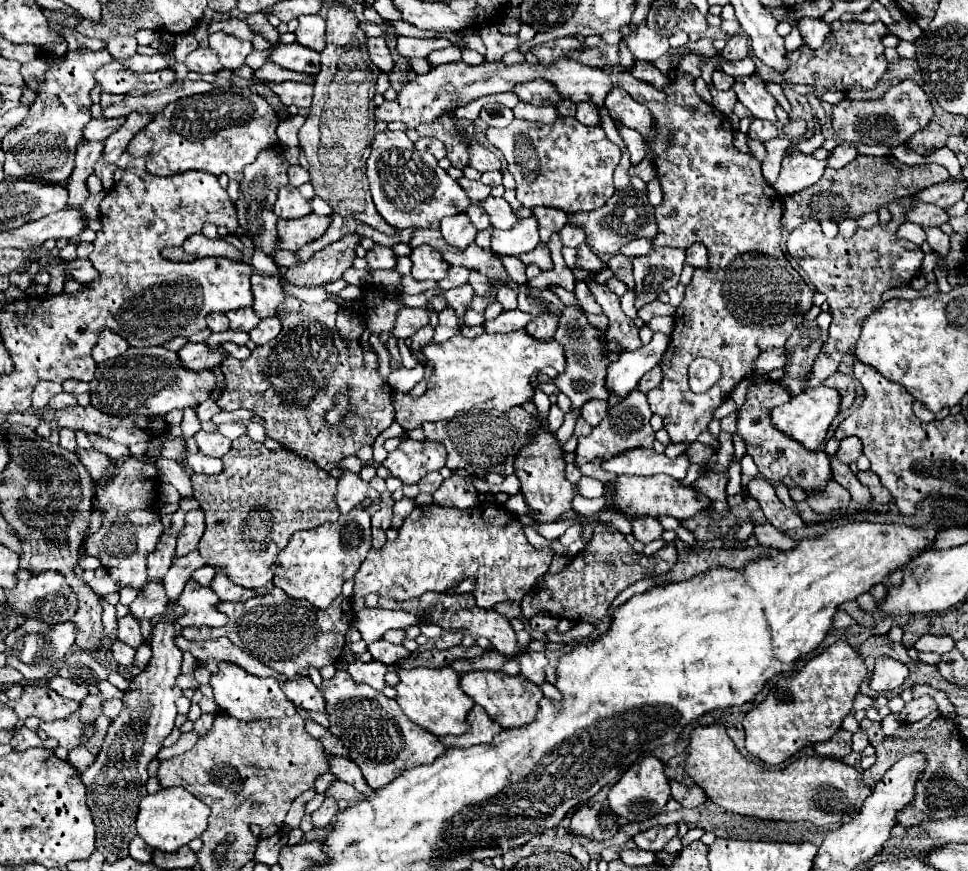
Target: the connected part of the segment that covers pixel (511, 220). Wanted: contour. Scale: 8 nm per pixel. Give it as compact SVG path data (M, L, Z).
M488 197L488 199L480 201L478 205L490 215L490 223L492 223L496 229L510 229L510 227L514 227L514 223L518 223L518 219L520 219L506 199Z

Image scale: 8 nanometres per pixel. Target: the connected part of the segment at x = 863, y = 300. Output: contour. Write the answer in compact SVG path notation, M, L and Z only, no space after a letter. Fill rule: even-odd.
M892 203L892 219L886 225L876 223L870 229L856 229L856 233L848 239L836 235L834 239L828 239L820 223L816 219L808 219L794 231L786 235L786 249L790 257L806 271L810 283L816 287L816 291L824 293L830 309L828 313L832 315L830 323L830 339L824 345L822 353L816 357L812 371L802 377L804 387L816 387L822 385L824 379L828 379L836 369L846 351L858 343L862 319L866 315L874 313L880 295L888 287L898 287L902 283L908 283L914 275L918 275L918 269L922 265L924 253L918 245L898 239L896 231L898 225L904 223L904 207L898 203Z

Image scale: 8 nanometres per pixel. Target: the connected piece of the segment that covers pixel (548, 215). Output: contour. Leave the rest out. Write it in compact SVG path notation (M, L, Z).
M536 207L534 215L538 217L538 227L540 227L540 241L548 243L550 235L560 231L568 223L568 215L564 211L552 209L552 207Z

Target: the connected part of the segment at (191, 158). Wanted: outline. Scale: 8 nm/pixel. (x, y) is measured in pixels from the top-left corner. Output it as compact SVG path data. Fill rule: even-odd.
M222 87L166 105L164 111L128 143L128 153L134 157L152 153L154 157L146 163L146 169L154 175L176 175L200 169L216 177L226 173L230 179L242 183L244 167L254 163L266 147L278 145L278 123L280 117L258 93Z

